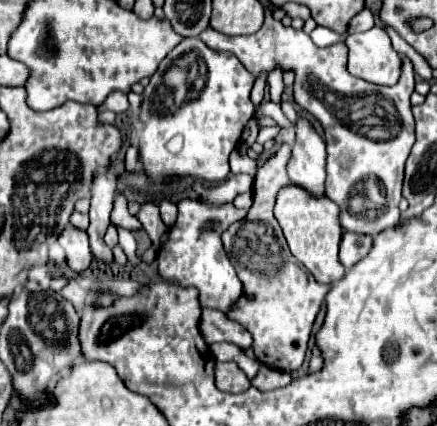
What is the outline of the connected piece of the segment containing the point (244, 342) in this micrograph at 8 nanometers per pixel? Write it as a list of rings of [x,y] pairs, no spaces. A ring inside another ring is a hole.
[[[203,309],[200,319],[200,332],[206,343],[226,341],[226,343],[240,347],[242,351],[246,351],[252,345],[250,333],[242,325],[226,319],[226,315],[218,309]]]

